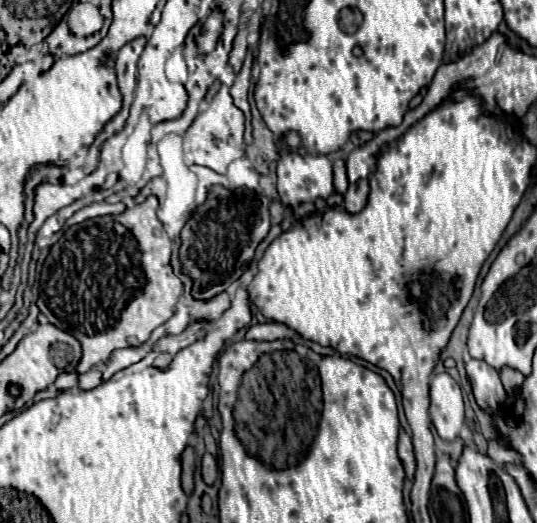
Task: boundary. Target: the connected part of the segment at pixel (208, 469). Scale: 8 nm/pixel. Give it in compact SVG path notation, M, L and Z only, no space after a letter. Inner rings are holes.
M205 453L205 455L203 455L201 473L203 473L203 481L205 481L207 485L213 485L213 483L215 483L215 479L217 479L219 471L217 471L217 463L215 463L213 455L209 455L209 453Z

